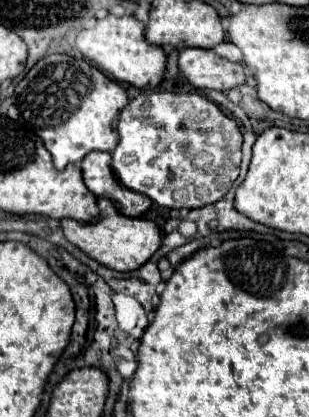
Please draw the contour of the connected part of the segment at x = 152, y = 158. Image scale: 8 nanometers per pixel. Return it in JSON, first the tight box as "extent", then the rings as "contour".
{"extent":[112,91,242,209],"contour":[[[162,91],[162,93],[142,93],[142,95],[138,95],[138,97],[134,97],[134,99],[122,109],[120,121],[118,121],[118,133],[120,133],[120,143],[118,143],[118,147],[112,151],[112,167],[114,167],[116,175],[120,177],[120,181],[122,181],[128,189],[132,189],[132,191],[136,191],[136,193],[142,193],[142,195],[148,195],[154,203],[158,203],[158,205],[162,205],[162,207],[196,209],[196,207],[204,207],[204,205],[216,203],[216,201],[220,201],[220,199],[230,191],[232,183],[234,183],[236,177],[240,175],[240,163],[242,163],[242,151],[240,151],[240,147],[242,147],[242,133],[240,133],[240,129],[238,129],[238,125],[236,125],[234,119],[230,119],[228,115],[224,115],[224,113],[220,111],[220,107],[218,107],[214,101],[206,99],[206,97],[200,95],[200,93],[166,93],[166,91]]]}

